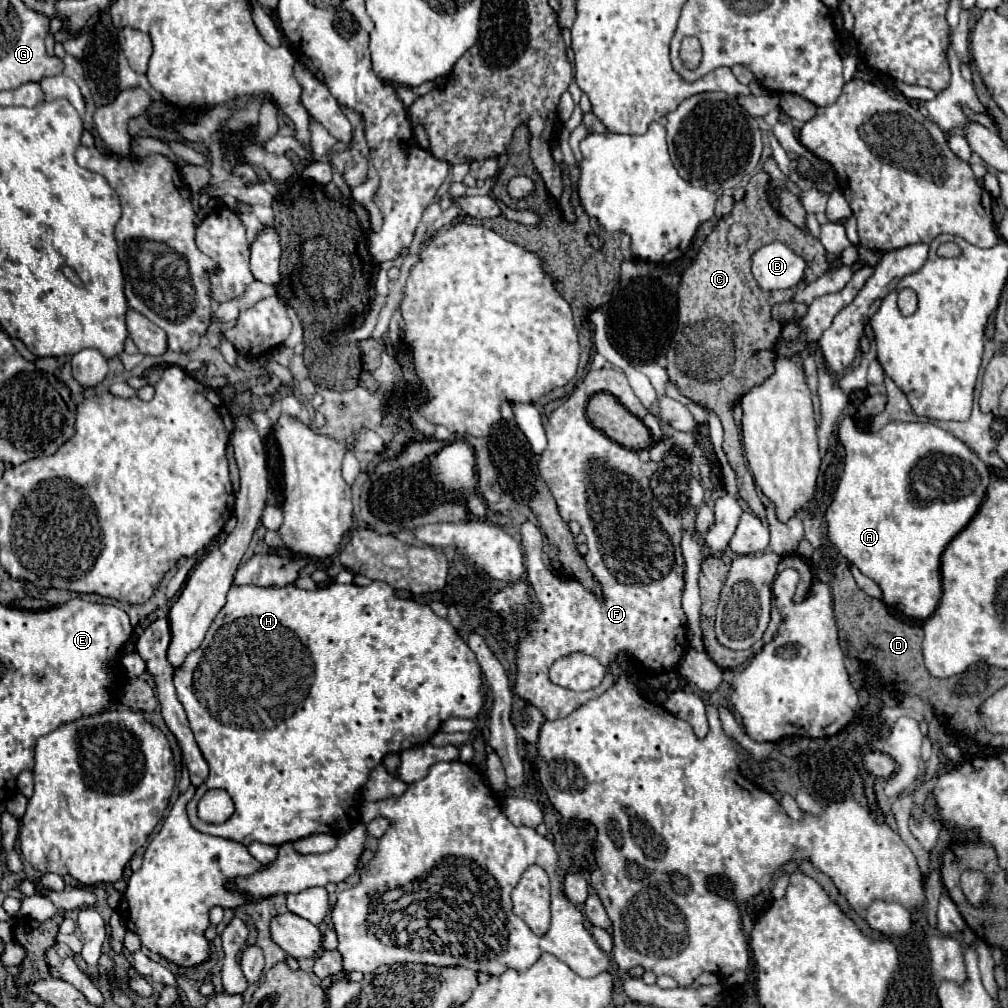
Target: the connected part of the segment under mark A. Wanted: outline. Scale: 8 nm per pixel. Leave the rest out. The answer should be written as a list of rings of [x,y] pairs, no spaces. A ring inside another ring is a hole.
[[[845,418],[839,424],[839,440],[845,446],[845,466],[843,466],[843,474],[839,478],[833,502],[829,504],[829,508],[825,512],[827,536],[833,542],[833,546],[839,550],[841,556],[845,556],[851,564],[855,564],[865,576],[869,576],[881,588],[883,602],[889,608],[895,608],[903,616],[913,618],[913,620],[927,620],[931,616],[931,612],[937,608],[937,602],[941,598],[941,572],[939,572],[941,554],[947,548],[947,544],[969,524],[969,520],[975,516],[979,504],[983,502],[983,496],[985,496],[985,490],[989,484],[989,470],[979,460],[979,456],[975,456],[975,452],[971,452],[971,448],[967,448],[967,444],[963,444],[959,438],[951,436],[947,430],[939,428],[933,422],[891,422],[877,432],[861,432],[853,426],[851,418]]]

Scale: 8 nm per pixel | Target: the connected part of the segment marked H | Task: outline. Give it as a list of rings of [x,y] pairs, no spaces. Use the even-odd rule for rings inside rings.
[[[373,582],[371,586],[355,586],[355,584],[329,584],[319,590],[301,590],[297,586],[287,588],[259,588],[259,586],[231,586],[227,594],[227,604],[215,616],[203,644],[185,658],[185,664],[175,672],[173,678],[177,698],[183,704],[191,732],[195,742],[205,756],[211,774],[205,784],[196,789],[193,800],[187,804],[187,816],[191,826],[203,834],[219,836],[225,840],[235,840],[243,846],[251,842],[281,846],[285,842],[295,842],[307,838],[311,834],[333,834],[341,836],[351,830],[359,820],[359,808],[355,796],[367,782],[371,770],[383,760],[389,752],[403,752],[415,744],[425,744],[431,736],[439,730],[439,726],[447,718],[477,718],[479,710],[483,708],[483,694],[481,694],[481,668],[475,660],[471,648],[459,638],[455,628],[449,624],[447,618],[437,616],[427,604],[417,604],[413,600],[397,598],[393,588],[387,582]],[[223,788],[235,802],[235,816],[231,816],[223,824],[205,824],[197,818],[197,802],[207,790]]]

